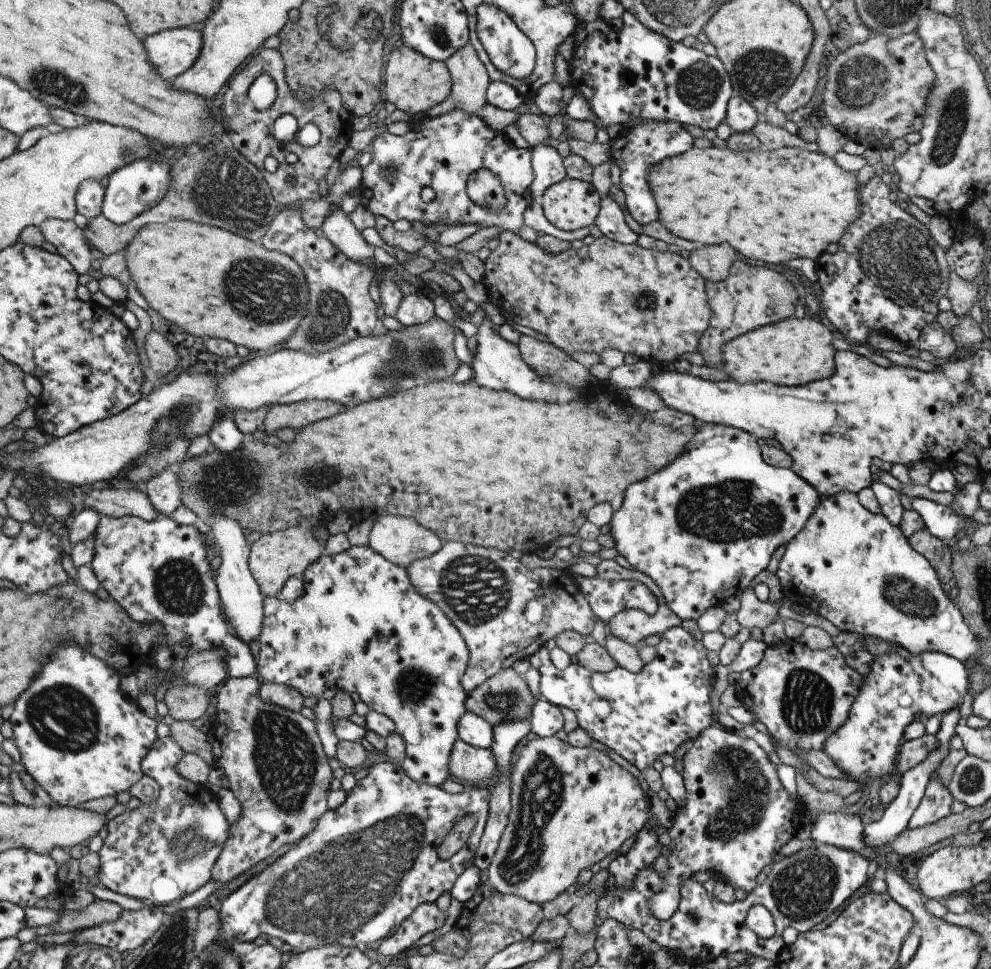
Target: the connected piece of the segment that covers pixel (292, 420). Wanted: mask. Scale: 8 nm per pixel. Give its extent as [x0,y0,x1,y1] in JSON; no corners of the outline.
[265,401,344,434]

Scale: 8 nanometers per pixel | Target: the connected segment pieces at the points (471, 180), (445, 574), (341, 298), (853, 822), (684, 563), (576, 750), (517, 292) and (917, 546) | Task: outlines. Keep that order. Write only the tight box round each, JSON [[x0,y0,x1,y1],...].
[[466,169,506,213],[404,541,596,693],[261,206,377,355],[810,813,875,859],[605,423,819,620],[485,737,650,906],[481,230,711,365],[908,527,953,584]]

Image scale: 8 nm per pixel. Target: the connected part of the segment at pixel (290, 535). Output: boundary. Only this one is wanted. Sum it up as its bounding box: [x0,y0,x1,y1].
[250,524,325,597]

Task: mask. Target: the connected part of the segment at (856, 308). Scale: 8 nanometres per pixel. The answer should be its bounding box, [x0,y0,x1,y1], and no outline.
[815,172,951,347]

